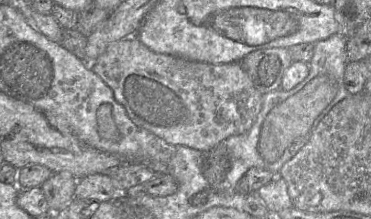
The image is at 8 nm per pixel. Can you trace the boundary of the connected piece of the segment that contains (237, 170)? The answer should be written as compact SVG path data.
M336 33L316 42L308 76L292 90L279 89L265 94L252 127L244 134L233 135L220 143L230 153L231 167L226 182L231 187L236 189L239 180L253 167L269 170L278 176L282 166L309 141L319 121L335 104L350 95L344 83L347 36Z

